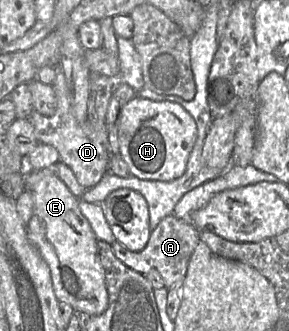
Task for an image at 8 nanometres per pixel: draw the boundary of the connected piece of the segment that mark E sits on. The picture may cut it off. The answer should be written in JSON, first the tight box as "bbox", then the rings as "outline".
{"bbox":[26,169,108,315],"outline":[[[51,169],[46,170],[44,176],[30,189],[33,196],[33,213],[26,224],[27,237],[48,264],[54,293],[58,301],[71,305],[75,313],[100,315],[108,307],[108,291],[105,283],[105,271],[98,254],[98,238],[80,210],[79,200],[81,198],[74,196],[55,172]]]}

